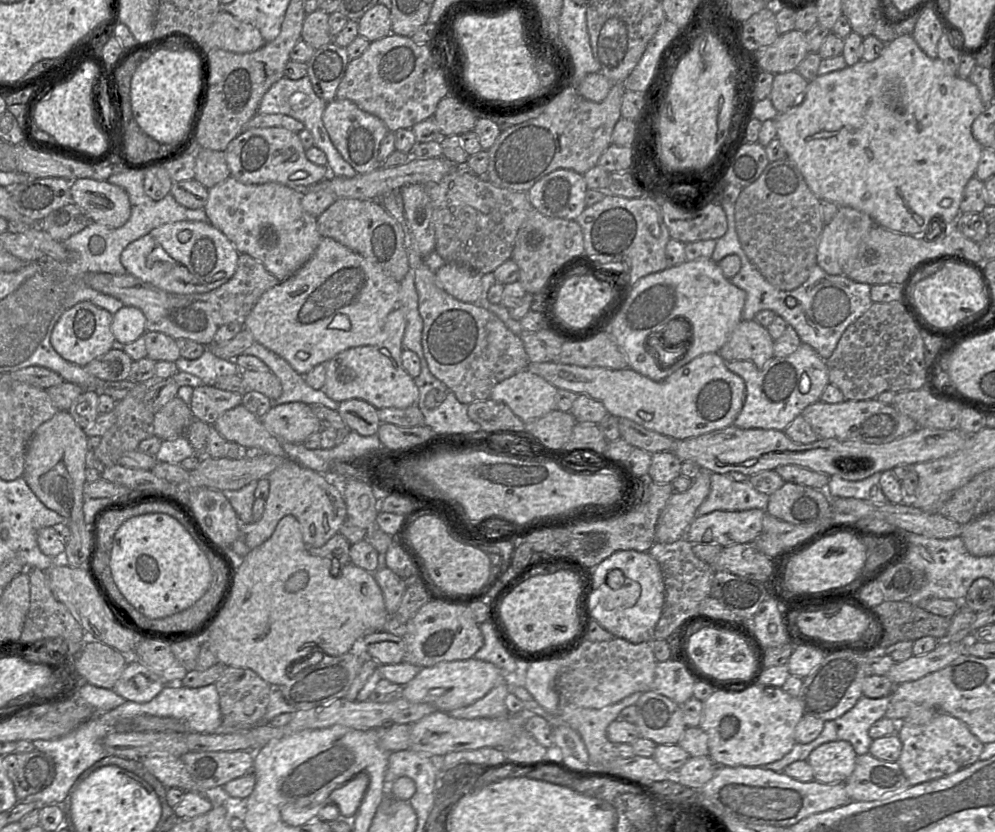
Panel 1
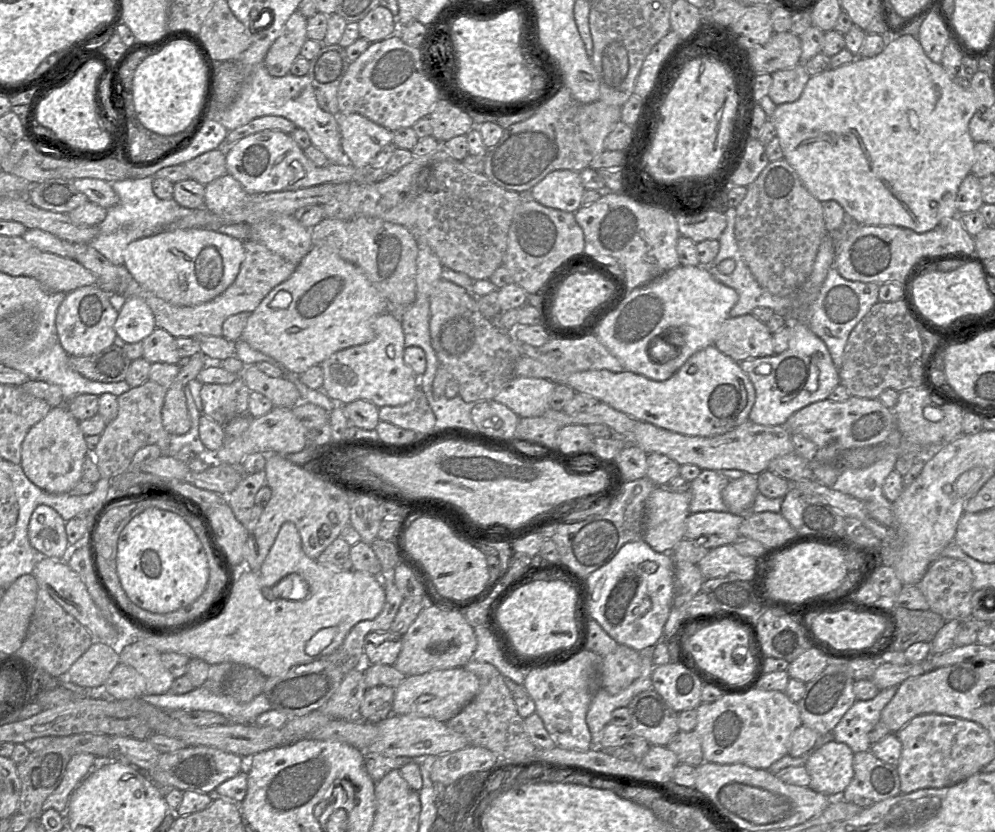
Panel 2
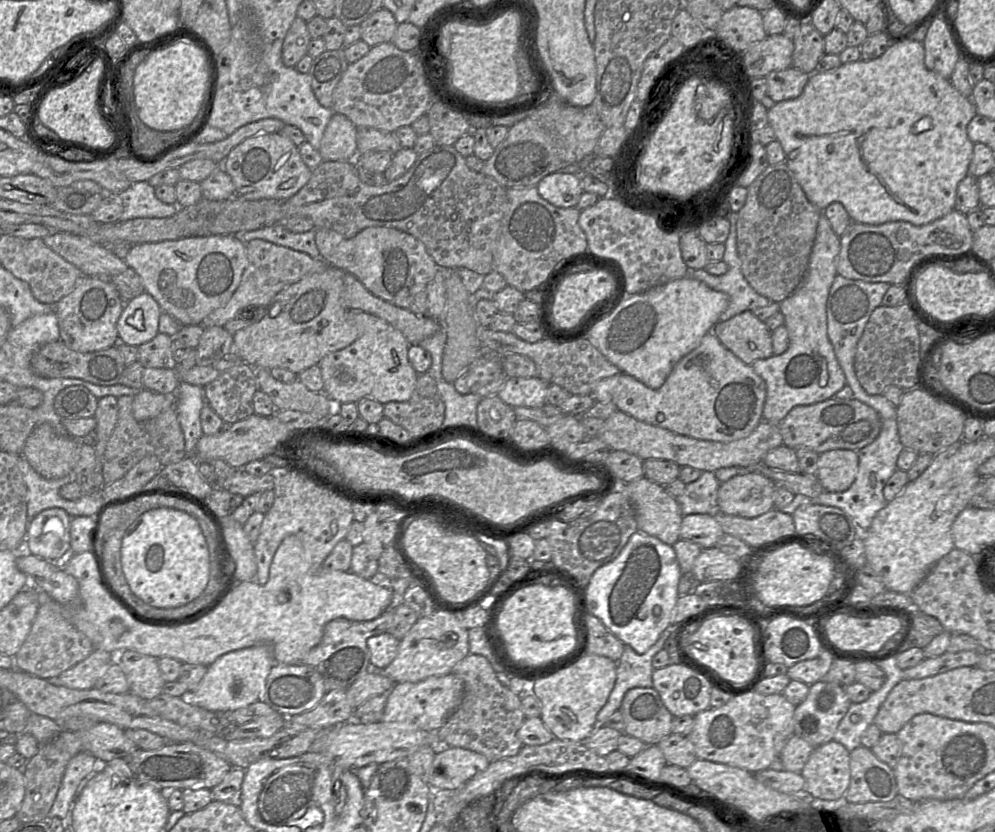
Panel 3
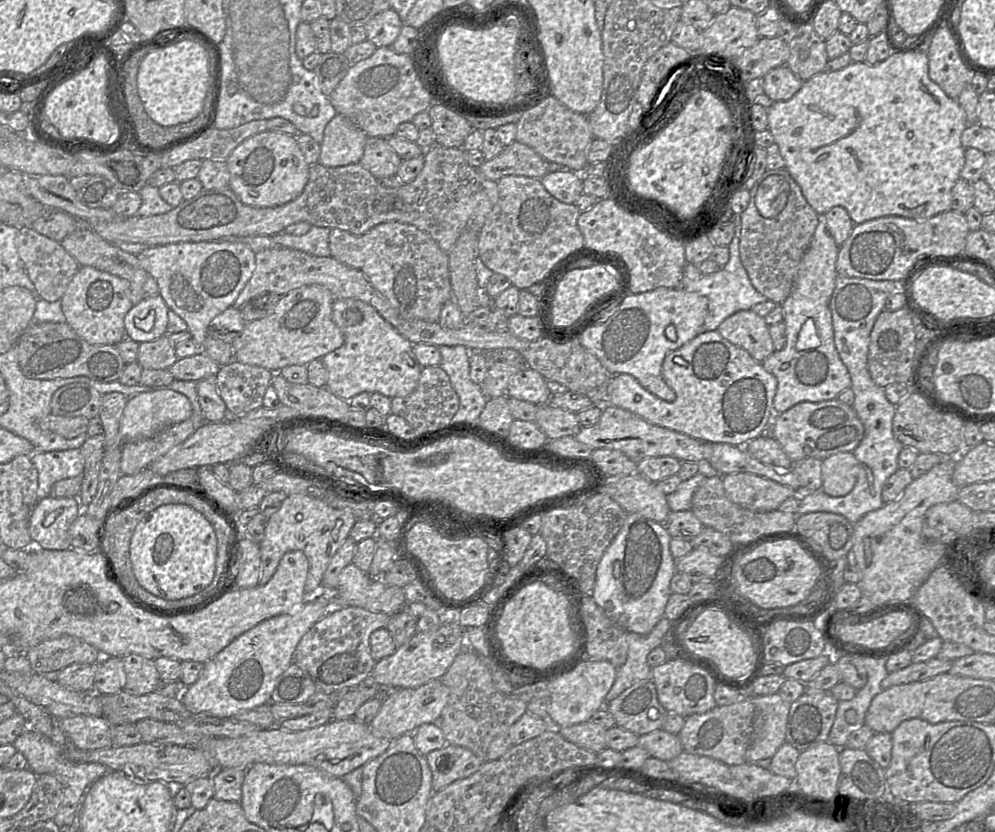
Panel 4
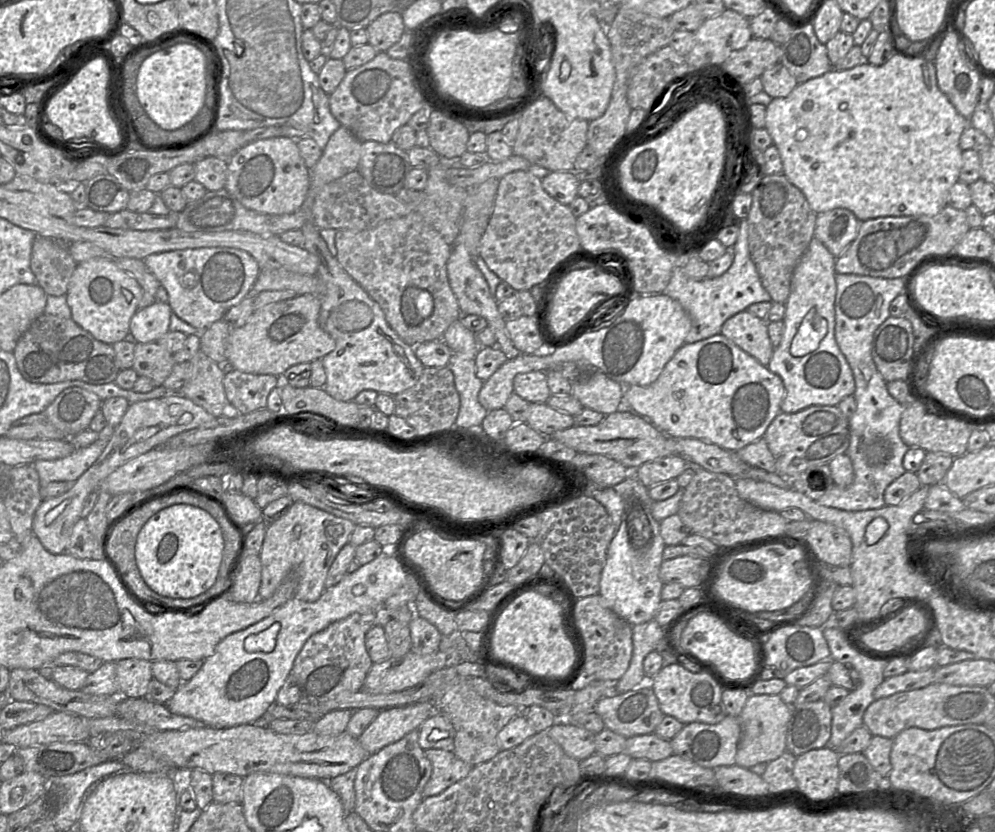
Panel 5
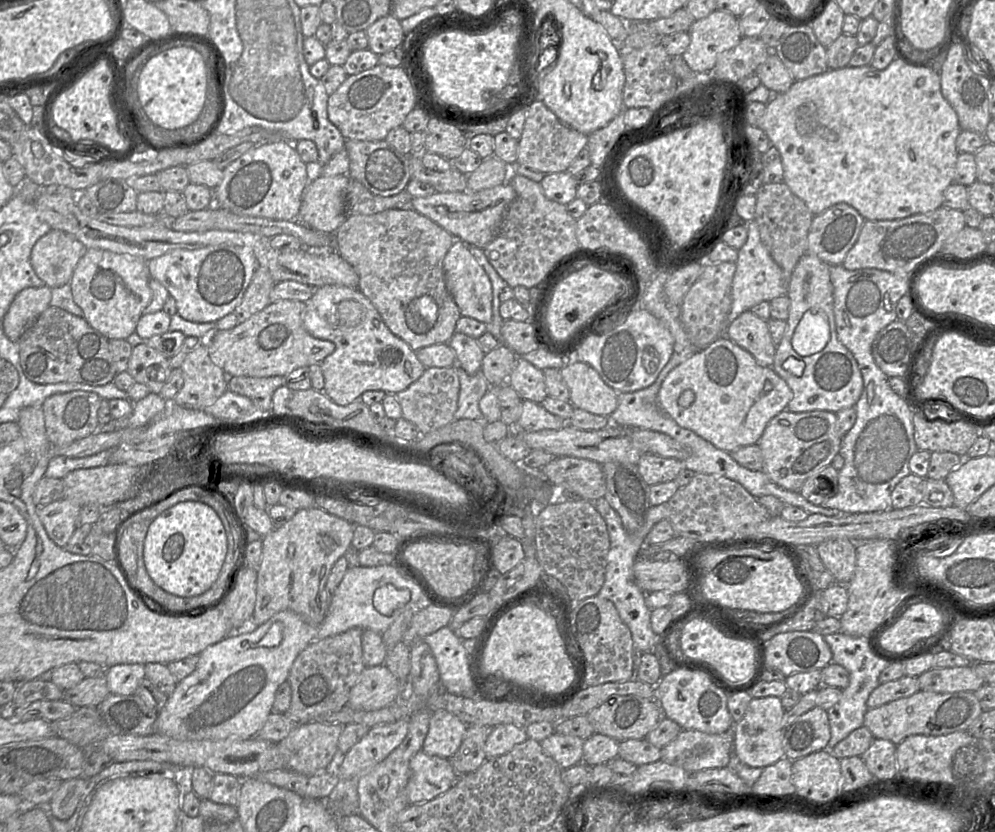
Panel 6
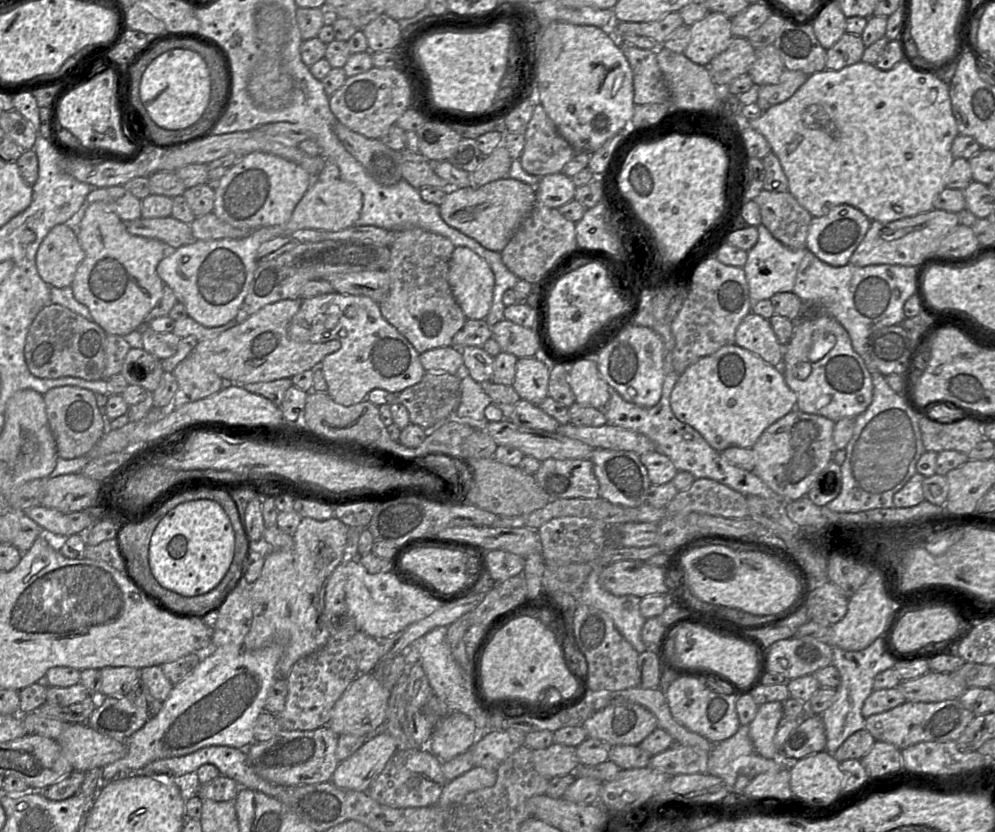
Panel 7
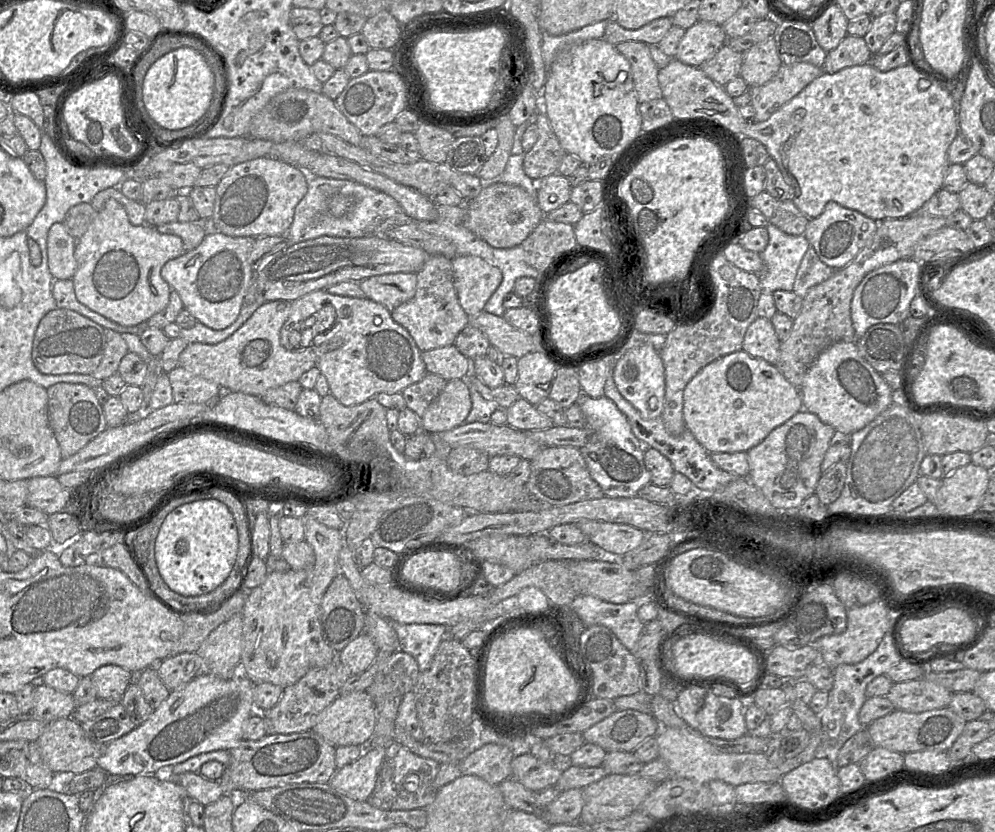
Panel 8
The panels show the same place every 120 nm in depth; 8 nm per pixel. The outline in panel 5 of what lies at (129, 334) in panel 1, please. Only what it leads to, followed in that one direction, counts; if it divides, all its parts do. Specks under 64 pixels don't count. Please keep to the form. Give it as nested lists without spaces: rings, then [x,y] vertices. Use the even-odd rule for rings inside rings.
[[[154,302],[139,309],[130,320],[130,333],[137,343],[156,342],[169,331],[171,307],[168,303]]]

